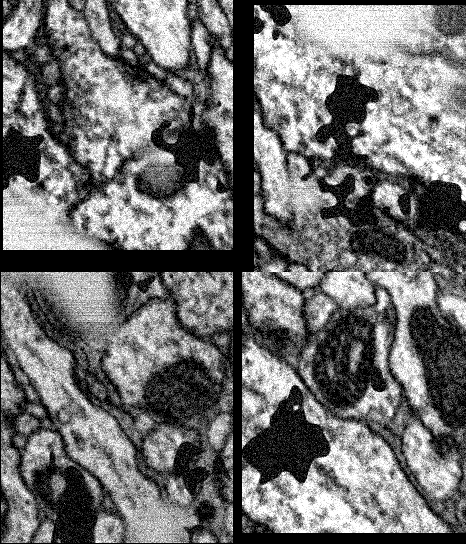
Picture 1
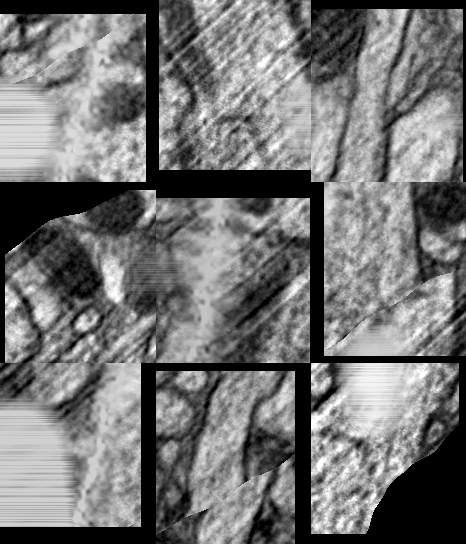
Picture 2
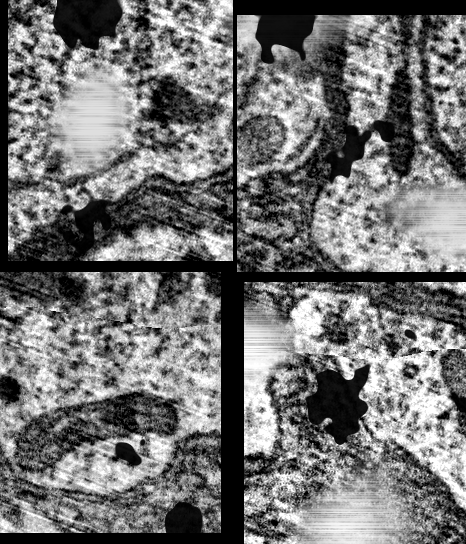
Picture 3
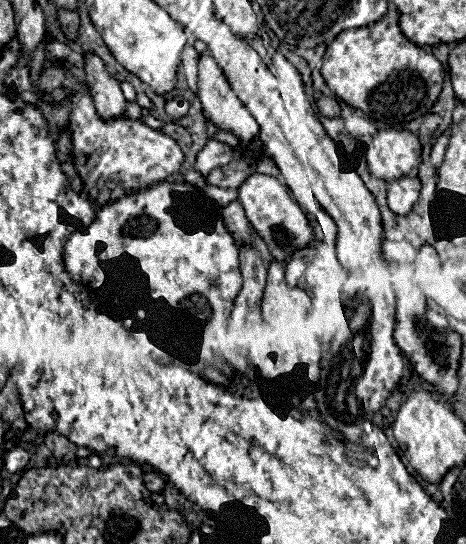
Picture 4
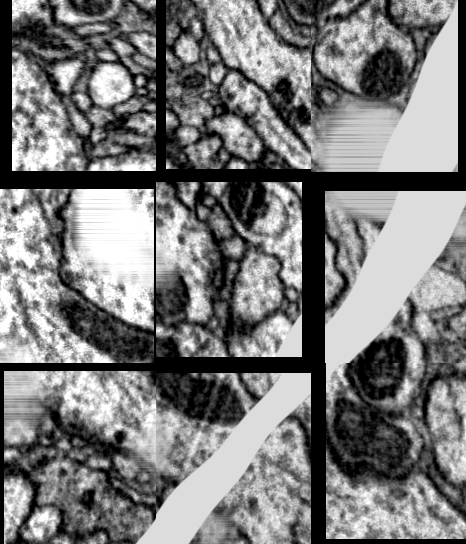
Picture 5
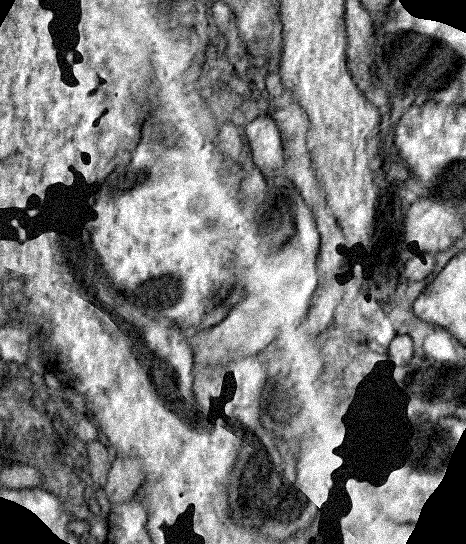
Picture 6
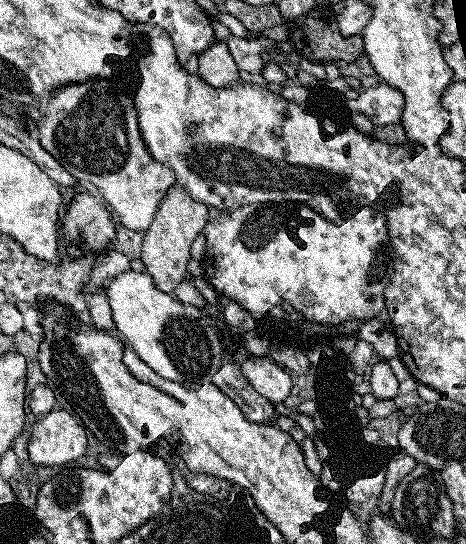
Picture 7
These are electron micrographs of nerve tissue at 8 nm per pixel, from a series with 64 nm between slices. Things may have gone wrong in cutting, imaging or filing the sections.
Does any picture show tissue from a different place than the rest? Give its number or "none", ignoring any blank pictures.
3

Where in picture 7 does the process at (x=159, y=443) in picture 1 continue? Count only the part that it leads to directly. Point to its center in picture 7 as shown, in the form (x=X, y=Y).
(x=57, y=438)

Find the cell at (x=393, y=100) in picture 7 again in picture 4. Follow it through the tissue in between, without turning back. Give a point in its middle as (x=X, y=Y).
(x=15, y=461)

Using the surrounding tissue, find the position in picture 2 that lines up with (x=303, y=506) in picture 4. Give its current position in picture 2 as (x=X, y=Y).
(x=358, y=261)

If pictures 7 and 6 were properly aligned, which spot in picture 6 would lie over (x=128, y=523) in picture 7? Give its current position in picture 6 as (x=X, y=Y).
(x=462, y=108)

